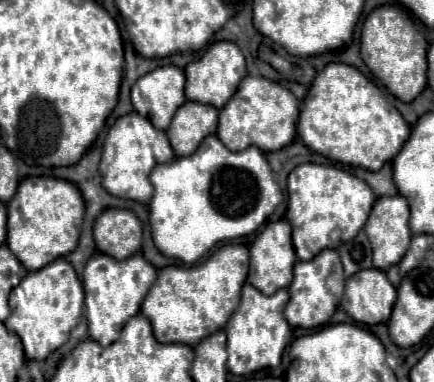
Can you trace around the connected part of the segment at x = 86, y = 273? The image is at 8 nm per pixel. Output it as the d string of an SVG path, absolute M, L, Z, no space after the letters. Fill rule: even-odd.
M93 254L83 270L83 288L85 288L85 308L87 308L87 326L89 336L99 342L101 346L113 344L123 326L139 314L141 302L149 288L157 278L157 270L143 258L143 254L135 254L127 260L115 260L107 254Z

